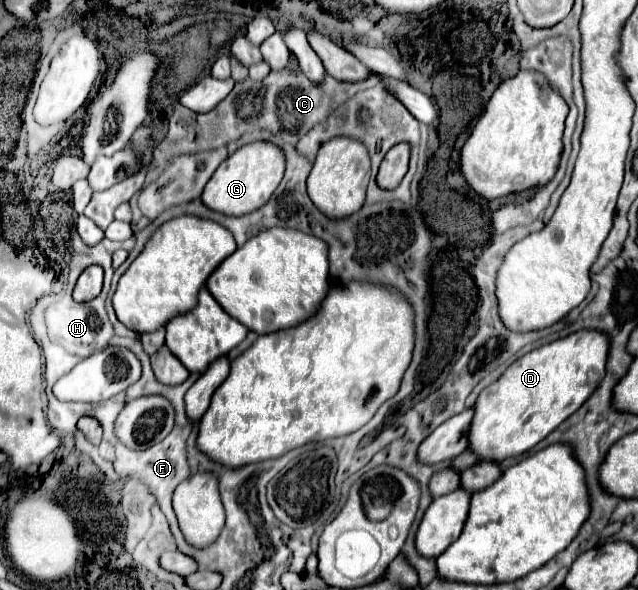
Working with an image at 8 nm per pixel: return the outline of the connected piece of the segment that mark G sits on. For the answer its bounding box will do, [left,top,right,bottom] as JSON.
[201,140,285,216]

